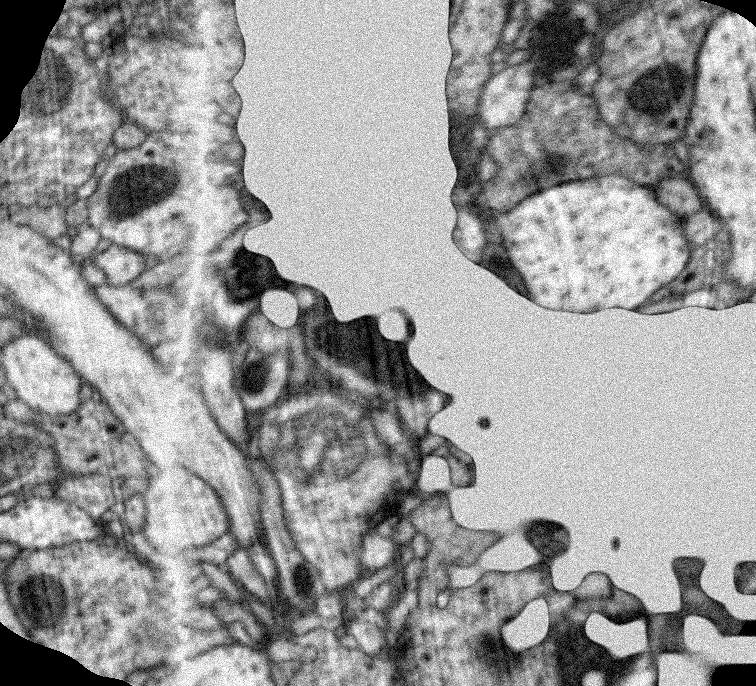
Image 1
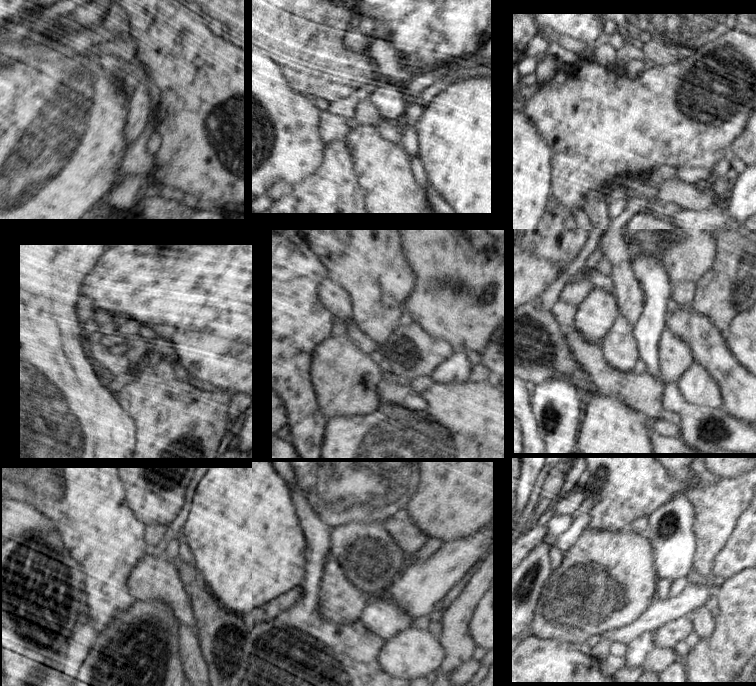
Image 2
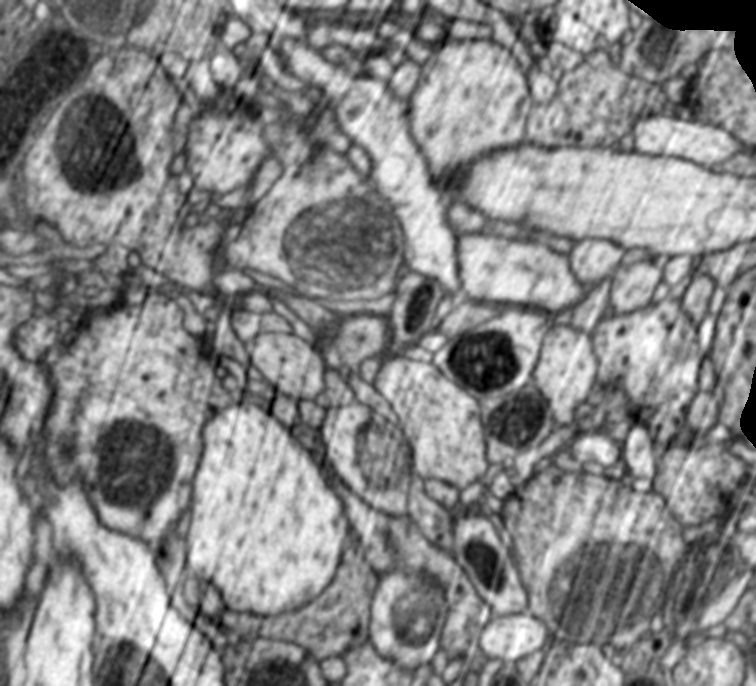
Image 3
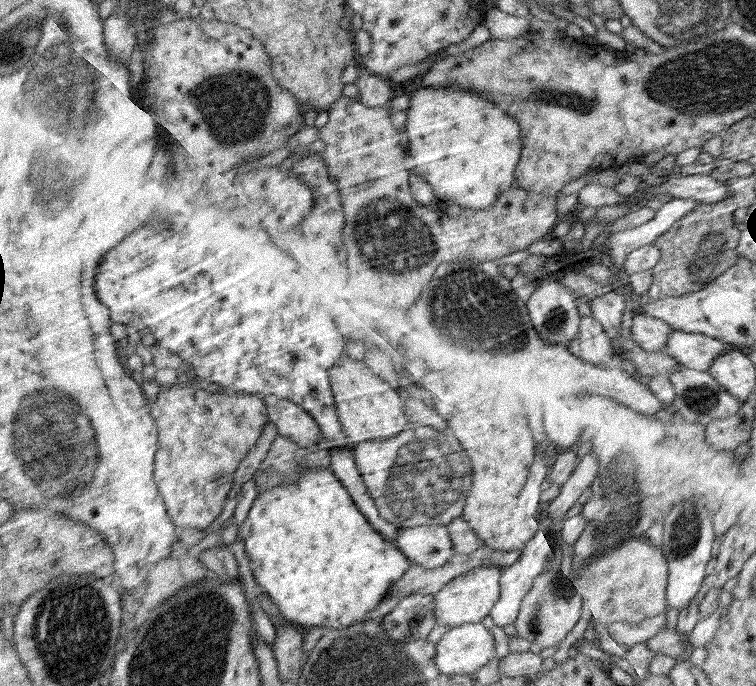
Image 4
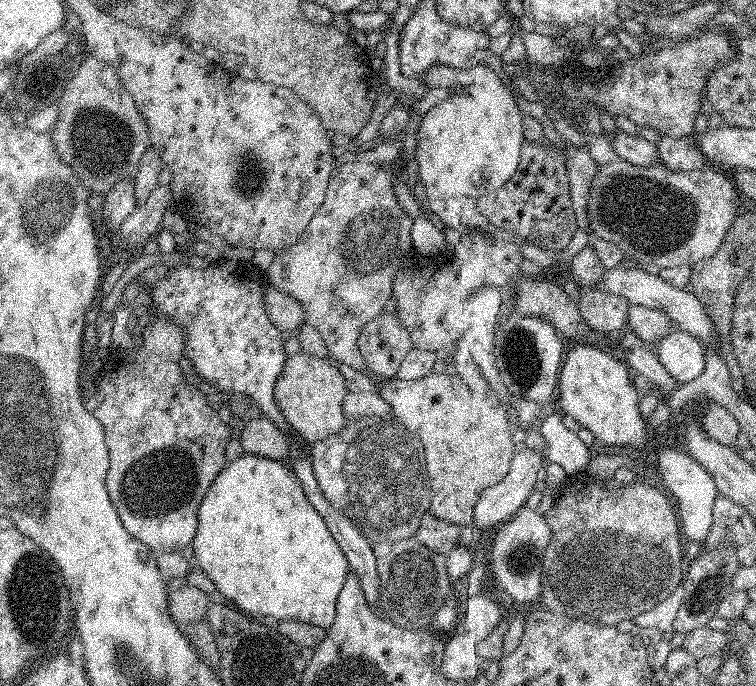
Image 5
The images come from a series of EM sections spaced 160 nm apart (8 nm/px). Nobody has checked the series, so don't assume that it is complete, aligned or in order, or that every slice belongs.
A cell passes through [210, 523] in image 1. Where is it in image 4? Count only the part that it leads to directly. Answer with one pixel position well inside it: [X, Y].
[468, 151]

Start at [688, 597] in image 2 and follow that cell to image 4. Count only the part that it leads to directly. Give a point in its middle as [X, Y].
[624, 633]

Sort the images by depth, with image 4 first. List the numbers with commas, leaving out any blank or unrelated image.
4, 2, 5, 3, 1

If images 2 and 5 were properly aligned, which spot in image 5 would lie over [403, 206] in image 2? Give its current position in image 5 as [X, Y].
[404, 229]

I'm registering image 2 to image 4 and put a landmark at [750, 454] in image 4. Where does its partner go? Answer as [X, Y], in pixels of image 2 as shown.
[749, 489]

